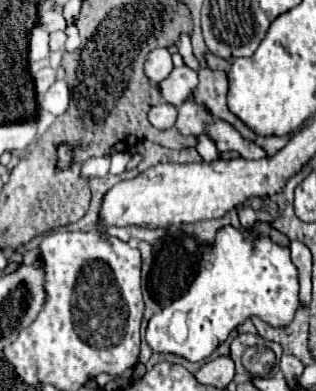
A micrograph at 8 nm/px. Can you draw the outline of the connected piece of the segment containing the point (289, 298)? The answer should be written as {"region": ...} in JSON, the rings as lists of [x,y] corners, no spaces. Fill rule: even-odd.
{"region":[[[225,226],[217,232],[217,242],[209,252],[203,254],[199,276],[191,284],[191,288],[175,302],[157,312],[147,324],[147,344],[153,352],[169,352],[183,356],[189,362],[201,362],[223,342],[229,332],[235,330],[243,320],[251,316],[259,316],[271,326],[287,326],[293,320],[293,314],[299,306],[299,280],[297,268],[289,258],[289,248],[271,242],[267,236],[257,236],[257,242],[249,242],[241,236],[233,226]]]}

